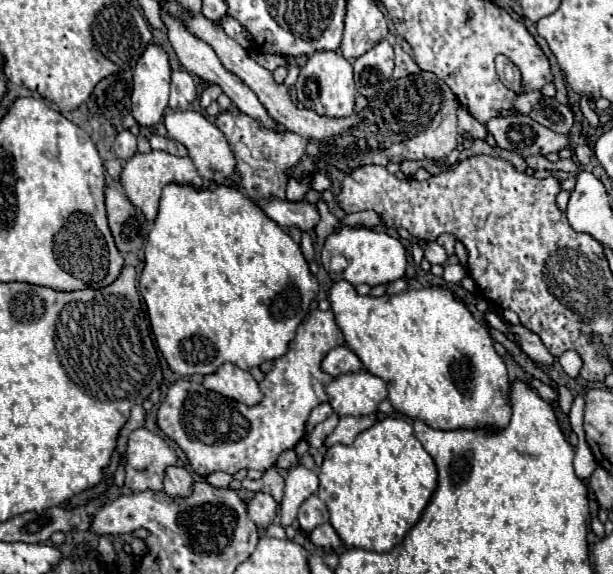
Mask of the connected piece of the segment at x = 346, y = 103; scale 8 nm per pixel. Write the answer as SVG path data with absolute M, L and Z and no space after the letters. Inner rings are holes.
M316 52L308 58L308 64L300 70L298 82L294 84L298 92L298 100L318 116L328 118L344 118L354 112L354 74L348 60L336 52Z

